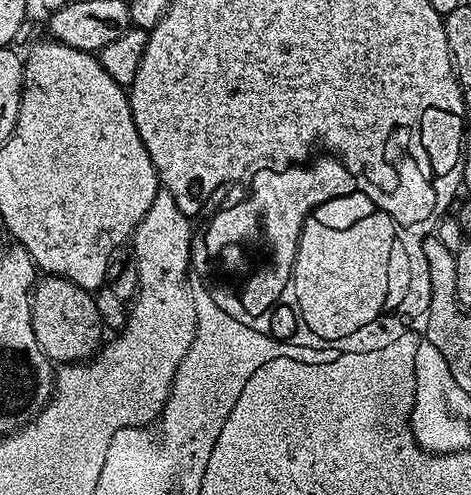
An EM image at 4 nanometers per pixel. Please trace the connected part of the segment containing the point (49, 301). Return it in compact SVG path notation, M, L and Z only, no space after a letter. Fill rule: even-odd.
M44 275L37 280L32 291L32 322L38 339L38 347L44 349L44 354L56 363L75 363L93 356L94 351L99 350L102 345L100 336L106 333L103 321L98 315L98 307L93 294L82 287L78 287L70 279L65 277L53 277Z

